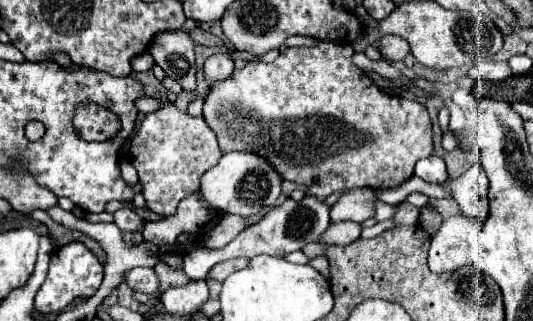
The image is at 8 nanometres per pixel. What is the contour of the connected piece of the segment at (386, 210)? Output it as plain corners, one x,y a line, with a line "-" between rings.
377,200
375,202
375,220
377,222
383,222
383,220
389,220
391,216
393,216
393,210
395,210
395,206
391,206
391,204
385,204
385,202
381,202
381,200

